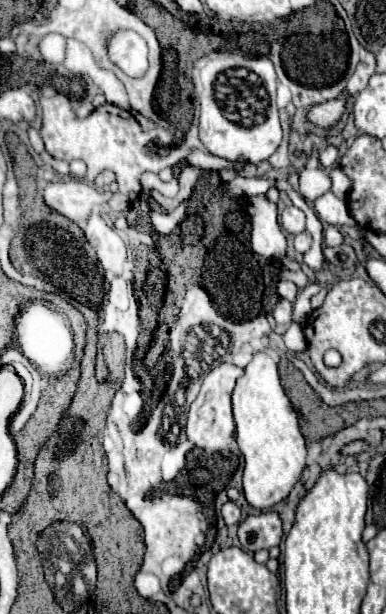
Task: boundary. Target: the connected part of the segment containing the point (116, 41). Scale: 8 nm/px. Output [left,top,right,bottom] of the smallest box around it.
[106,28,148,78]

